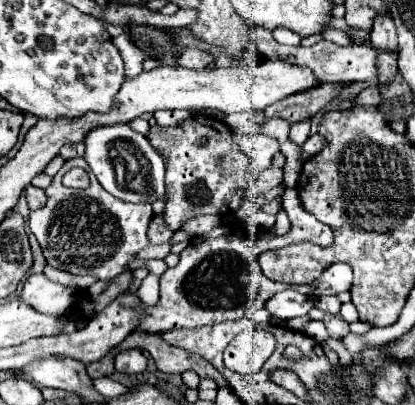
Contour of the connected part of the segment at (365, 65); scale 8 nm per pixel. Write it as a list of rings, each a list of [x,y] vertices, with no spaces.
[[[250,26],[252,30],[252,40],[258,46],[260,54],[266,60],[282,60],[282,62],[290,62],[294,66],[306,66],[314,72],[316,80],[320,82],[368,82],[368,84],[378,84],[380,80],[380,72],[378,72],[378,56],[382,54],[382,50],[374,48],[372,44],[354,44],[354,46],[338,46],[334,42],[328,40],[320,40],[314,46],[282,46],[278,44],[270,30],[266,28],[258,28],[258,26]]]

